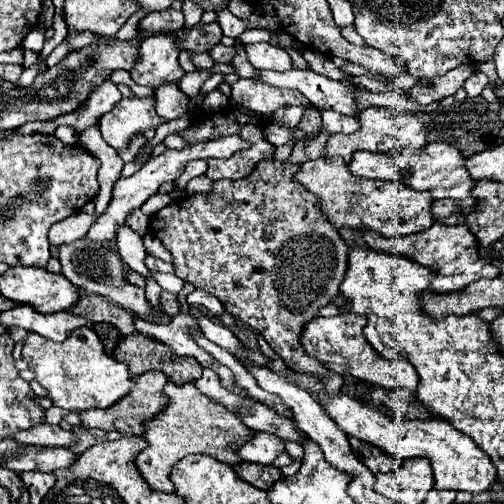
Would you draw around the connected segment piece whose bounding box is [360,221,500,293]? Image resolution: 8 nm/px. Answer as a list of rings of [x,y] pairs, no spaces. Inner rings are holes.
[[[434,223],[428,231],[424,233],[412,233],[412,235],[402,235],[402,237],[382,237],[370,229],[360,231],[362,241],[366,247],[380,251],[380,253],[396,253],[396,255],[406,255],[420,265],[436,271],[436,279],[432,281],[432,291],[434,293],[452,293],[464,289],[468,283],[478,281],[482,277],[494,279],[500,275],[500,269],[494,265],[486,265],[486,261],[480,259],[478,255],[478,239],[466,225],[442,225]]]

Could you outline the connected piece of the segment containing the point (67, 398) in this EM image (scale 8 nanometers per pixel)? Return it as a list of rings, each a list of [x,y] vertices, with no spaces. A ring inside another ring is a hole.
[[[82,327],[68,335],[64,343],[48,341],[38,333],[28,333],[22,349],[22,359],[28,361],[30,369],[36,373],[36,379],[50,391],[48,397],[54,401],[56,407],[74,411],[74,409],[108,409],[120,399],[124,399],[134,381],[128,367],[104,353],[104,345],[98,335]]]

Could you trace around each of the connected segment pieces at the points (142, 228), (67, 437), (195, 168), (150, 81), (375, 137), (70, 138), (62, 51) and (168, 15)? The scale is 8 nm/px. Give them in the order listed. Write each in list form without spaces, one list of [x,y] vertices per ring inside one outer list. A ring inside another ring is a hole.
[[[134,209],[134,211],[130,211],[130,215],[128,215],[126,223],[128,223],[128,227],[132,227],[136,233],[146,235],[146,233],[148,233],[150,219],[148,219],[148,217],[146,217],[146,215],[144,215],[140,209]]]
[[[40,423],[30,429],[18,431],[16,441],[24,445],[38,445],[38,447],[70,447],[78,443],[72,431],[64,431],[60,425],[50,425],[50,423]]]
[[[192,161],[192,163],[188,163],[186,165],[186,169],[184,169],[184,173],[178,177],[178,185],[180,187],[186,187],[186,183],[192,179],[192,177],[198,177],[198,175],[204,175],[206,173],[206,169],[208,169],[208,163],[206,161]]]
[[[154,35],[148,37],[140,45],[140,63],[130,71],[132,79],[138,85],[160,87],[164,83],[178,85],[184,77],[184,69],[178,63],[176,45],[172,43],[172,35]]]
[[[370,107],[366,111],[362,111],[360,115],[360,129],[352,135],[342,135],[342,133],[336,133],[328,139],[326,147],[324,147],[324,157],[336,157],[336,155],[342,155],[346,163],[352,161],[352,155],[356,151],[372,151],[372,153],[392,153],[392,155],[400,155],[400,151],[404,147],[424,147],[426,145],[426,127],[424,123],[410,115],[410,113],[402,113],[402,111],[396,111],[396,109],[376,109],[376,107]]]
[[[61,125],[60,127],[58,127],[54,135],[62,142],[66,144],[72,144],[72,145],[77,143],[79,139],[79,136],[76,135],[76,132],[74,131],[74,129],[66,125]]]
[[[64,41],[64,43],[60,43],[60,45],[50,53],[50,57],[48,57],[48,61],[46,61],[46,63],[48,63],[48,67],[54,67],[56,63],[60,63],[60,61],[70,53],[70,51],[72,51],[72,49],[68,47],[68,43],[66,43],[66,41]]]
[[[174,9],[150,13],[146,19],[142,19],[138,23],[138,27],[148,33],[176,33],[176,31],[184,29],[184,15]]]

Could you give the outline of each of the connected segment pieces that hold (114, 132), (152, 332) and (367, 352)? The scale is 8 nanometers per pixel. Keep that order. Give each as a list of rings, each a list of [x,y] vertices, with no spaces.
[[[154,97],[120,99],[116,107],[98,121],[104,141],[114,149],[126,147],[134,133],[144,133],[146,129],[158,127],[160,123],[164,123],[164,119],[160,119],[154,111]]]
[[[182,311],[180,315],[172,317],[172,321],[168,325],[152,325],[142,319],[136,319],[134,323],[136,323],[136,331],[140,331],[156,341],[166,343],[168,347],[174,349],[176,355],[190,355],[202,367],[210,367],[214,371],[220,369],[220,363],[210,353],[204,353],[202,347],[196,345],[196,339],[190,337],[190,329],[200,329],[200,325],[192,315],[188,315],[188,311]]]
[[[340,313],[336,317],[318,317],[310,321],[302,331],[302,343],[304,349],[308,349],[308,355],[320,359],[328,369],[336,371],[342,377],[354,377],[362,383],[378,385],[378,387],[390,387],[390,389],[410,389],[416,391],[418,387],[418,373],[408,363],[408,359],[400,357],[394,361],[388,361],[380,357],[374,347],[366,341],[362,329],[366,325],[364,315],[356,313]]]

